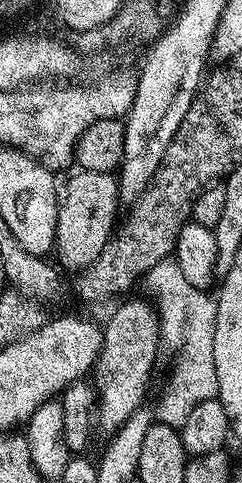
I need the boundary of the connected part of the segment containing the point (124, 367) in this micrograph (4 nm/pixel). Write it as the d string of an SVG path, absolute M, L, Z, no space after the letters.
M125 301L103 325L101 350L91 370L91 388L95 394L95 429L104 435L121 430L121 425L142 408L153 355L159 341L158 316L154 308L141 301Z

